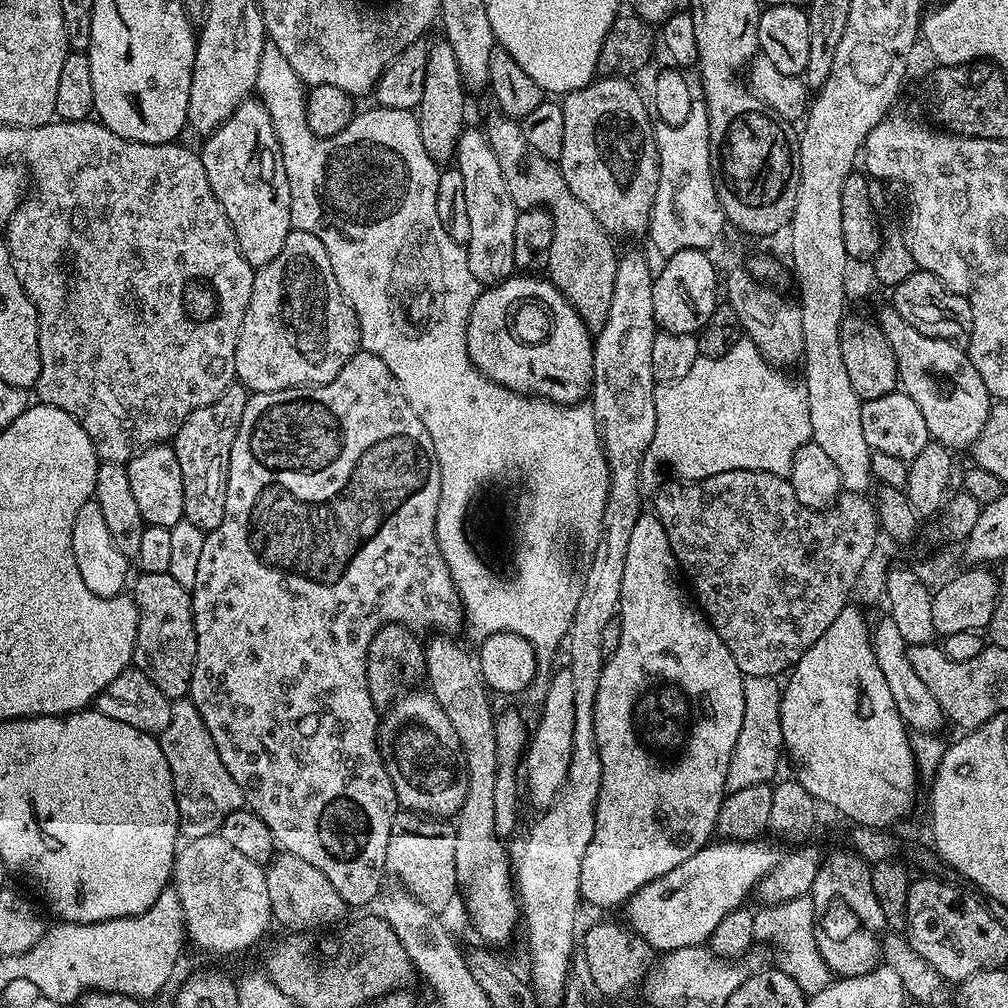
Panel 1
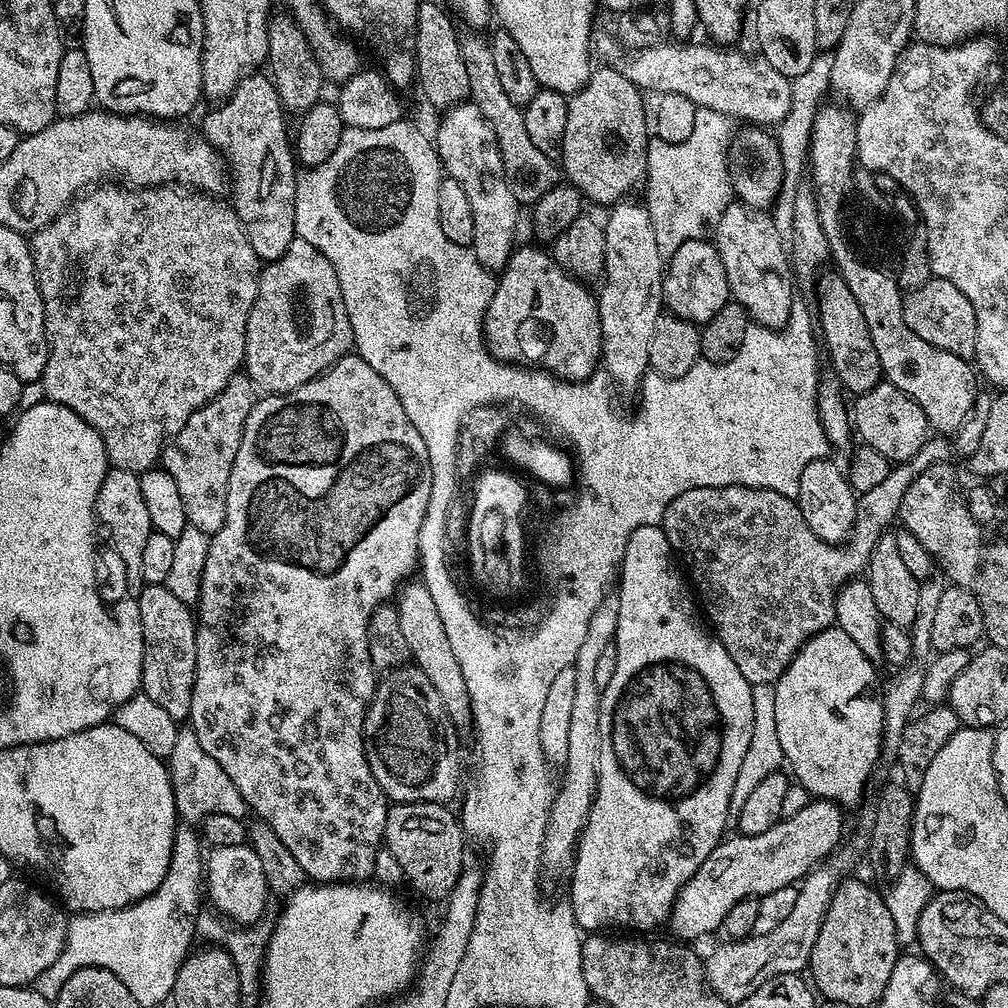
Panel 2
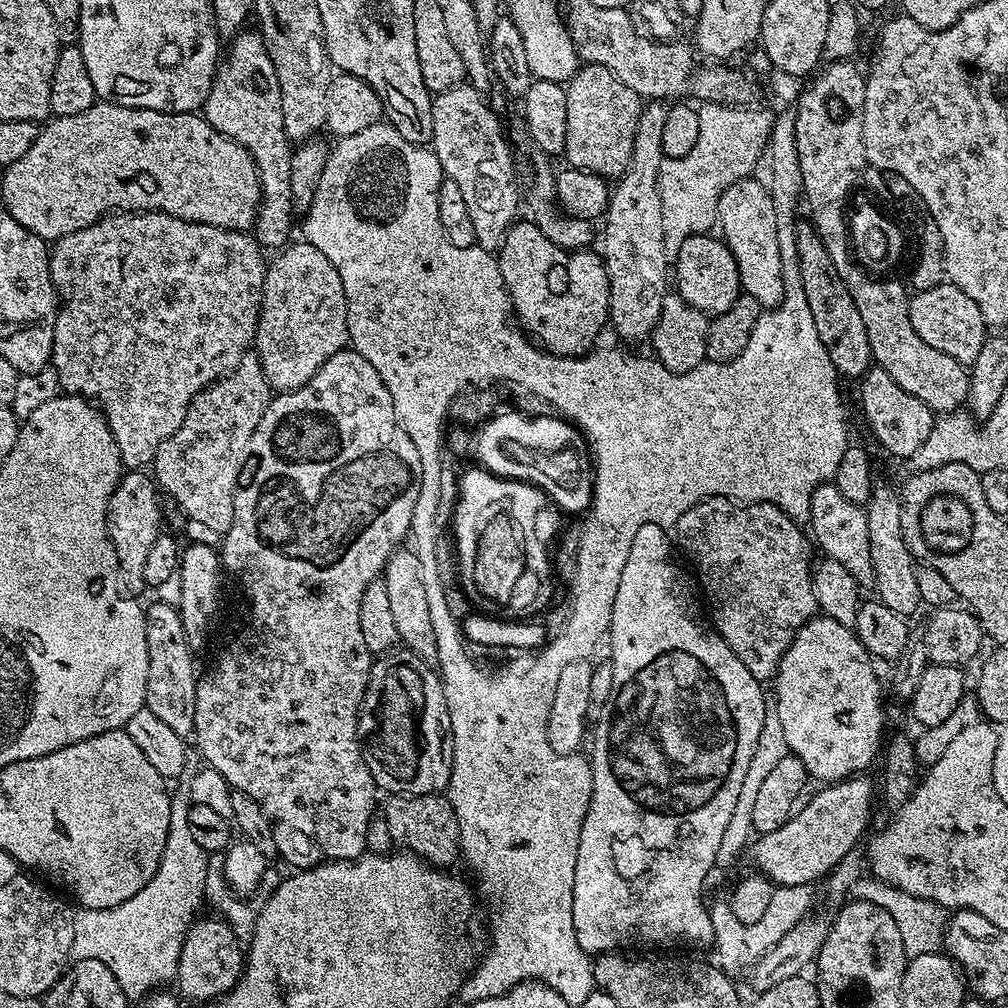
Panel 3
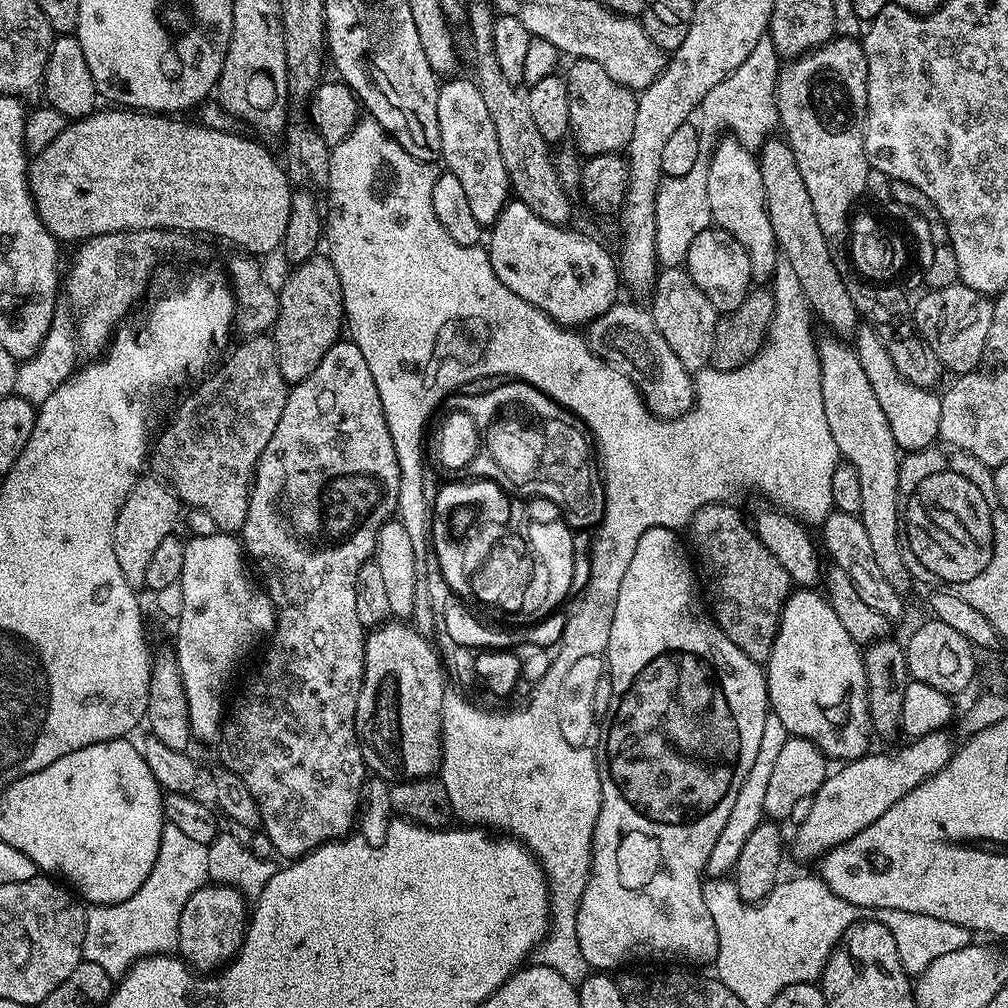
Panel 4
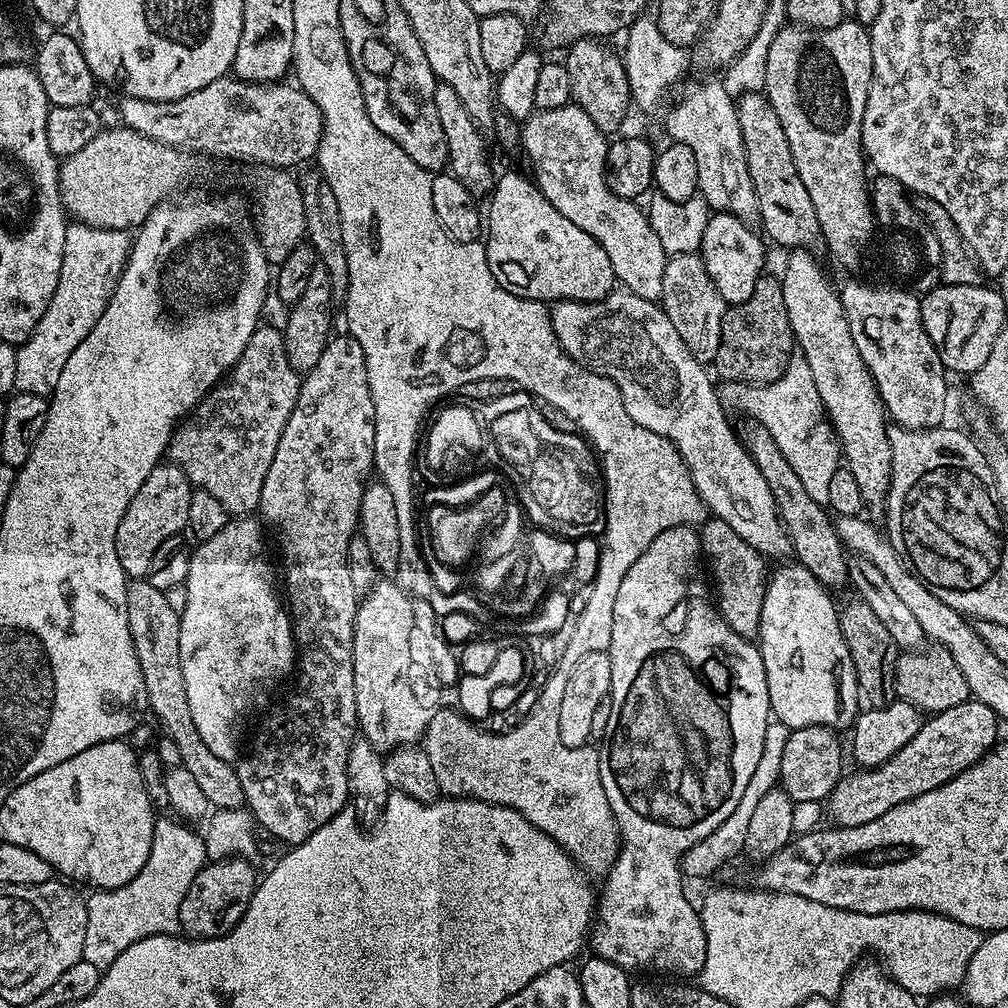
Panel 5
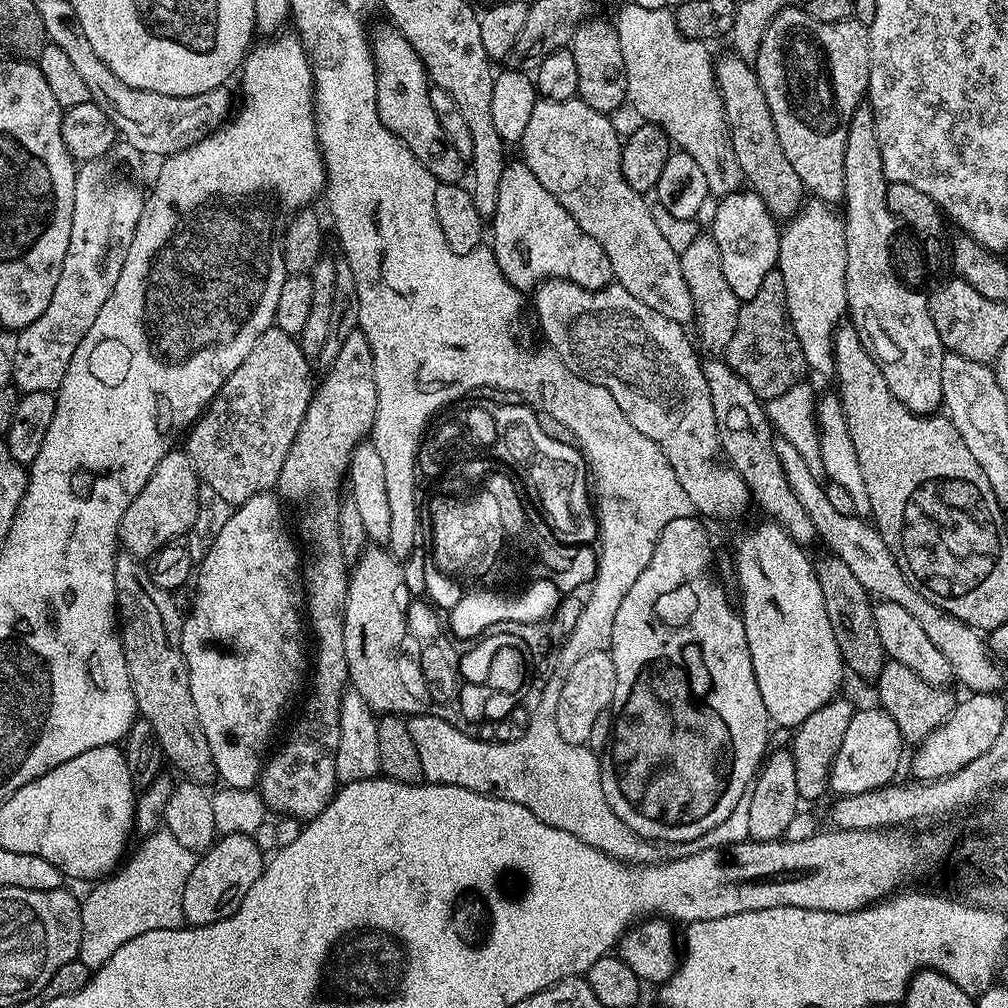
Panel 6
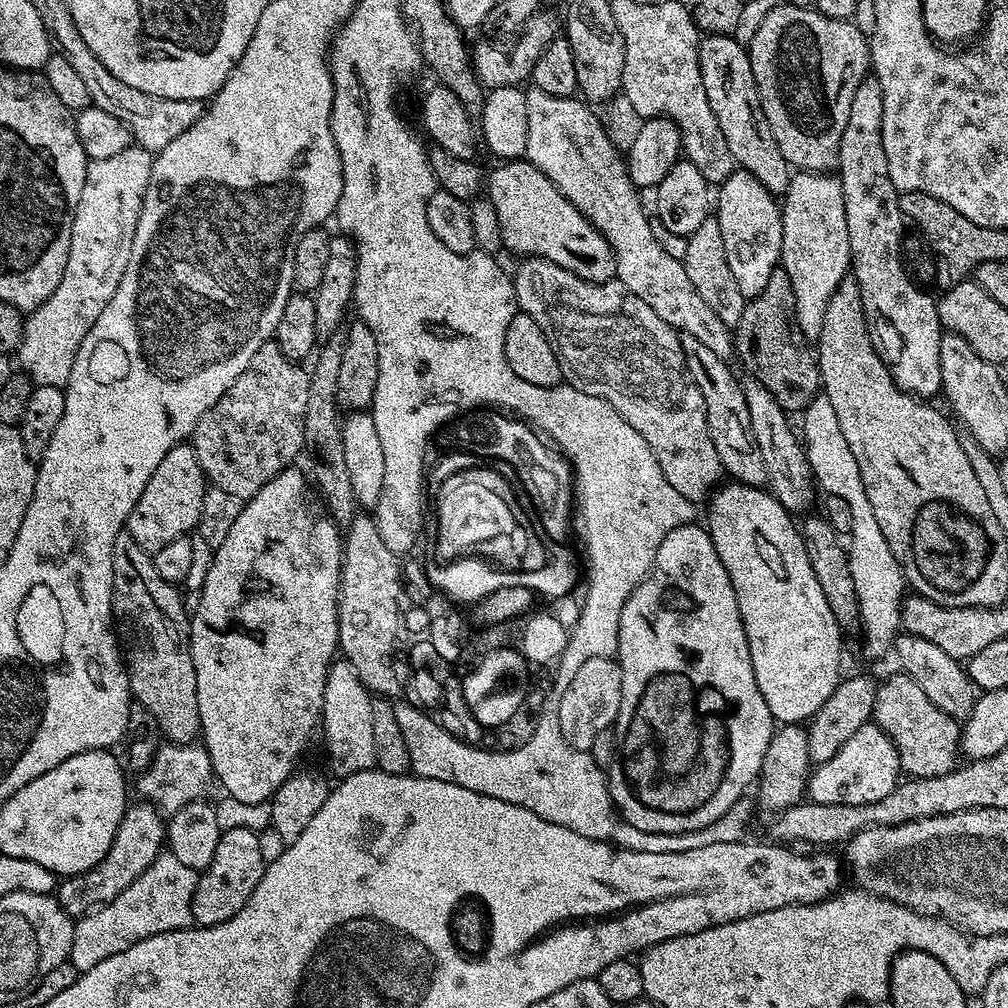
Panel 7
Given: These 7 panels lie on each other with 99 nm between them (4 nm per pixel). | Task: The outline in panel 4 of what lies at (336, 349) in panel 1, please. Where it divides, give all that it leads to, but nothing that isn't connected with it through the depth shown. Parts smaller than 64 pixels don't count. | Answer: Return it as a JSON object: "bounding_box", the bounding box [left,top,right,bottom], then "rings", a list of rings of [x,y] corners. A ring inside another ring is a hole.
{"bounding_box":[270,254,345,385],"rings":[[[317,254],[292,270],[285,278],[284,285],[278,288],[278,295],[280,309],[270,335],[278,350],[282,378],[293,385],[314,374],[314,366],[326,358],[326,350],[341,339],[342,325],[345,323],[342,282],[338,282],[338,274],[327,255]]]}

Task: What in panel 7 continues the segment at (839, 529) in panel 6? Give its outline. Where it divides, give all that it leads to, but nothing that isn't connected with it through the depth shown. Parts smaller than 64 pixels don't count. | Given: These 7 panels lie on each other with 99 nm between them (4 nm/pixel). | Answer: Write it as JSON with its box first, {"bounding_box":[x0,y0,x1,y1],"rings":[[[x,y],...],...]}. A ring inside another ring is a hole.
{"bounding_box":[743,378,814,514],"rings":[[[751,378],[743,381],[744,397],[750,414],[750,426],[752,437],[756,442],[756,448],[762,454],[762,462],[766,462],[769,487],[776,501],[787,508],[793,514],[804,514],[809,511],[812,504],[812,488],[814,489],[814,477],[812,467],[808,461],[808,455],[804,453],[802,440],[799,435],[792,433],[792,424],[789,413],[762,386],[757,380]]]}

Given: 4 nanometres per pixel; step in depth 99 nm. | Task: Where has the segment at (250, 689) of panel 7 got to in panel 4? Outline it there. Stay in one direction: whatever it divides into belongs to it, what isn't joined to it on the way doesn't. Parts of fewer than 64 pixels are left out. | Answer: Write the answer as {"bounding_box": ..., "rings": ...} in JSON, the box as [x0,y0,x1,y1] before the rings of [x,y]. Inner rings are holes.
{"bounding_box":[174,530,276,742],"rings":[[[218,530],[209,536],[192,536],[184,545],[184,553],[186,559],[182,561],[179,582],[182,586],[182,614],[178,618],[177,624],[180,625],[176,628],[174,651],[182,674],[182,686],[186,690],[192,735],[197,741],[216,742],[220,739],[222,721],[226,716],[223,696],[232,680],[232,671],[255,650],[256,643],[263,636],[264,639],[271,637],[276,626],[276,608],[267,591],[259,583],[252,584],[243,543],[233,533]]]}

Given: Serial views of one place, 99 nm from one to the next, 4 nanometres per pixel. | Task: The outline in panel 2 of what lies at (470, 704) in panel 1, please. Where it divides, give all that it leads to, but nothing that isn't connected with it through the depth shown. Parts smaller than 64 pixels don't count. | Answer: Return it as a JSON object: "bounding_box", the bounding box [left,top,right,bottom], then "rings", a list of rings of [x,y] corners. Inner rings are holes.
{"bounding_box":[395,582,472,730],"rings":[[[422,582],[412,583],[405,583],[401,587],[395,601],[411,663],[420,668],[426,678],[430,678],[453,725],[460,730],[464,727],[467,729],[472,723],[472,707],[470,694],[466,690],[466,678],[462,678],[462,666],[458,666],[458,658],[454,658],[454,650],[450,650],[450,638],[446,638],[446,626],[442,626],[442,614],[438,614],[438,606],[434,606],[430,590]]]}

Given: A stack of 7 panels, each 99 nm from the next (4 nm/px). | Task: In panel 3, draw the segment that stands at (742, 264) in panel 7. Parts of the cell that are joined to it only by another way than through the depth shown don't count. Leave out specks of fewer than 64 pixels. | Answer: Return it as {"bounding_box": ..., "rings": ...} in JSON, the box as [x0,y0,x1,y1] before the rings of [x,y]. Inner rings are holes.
{"bounding_box":[674,234,742,318],"rings":[[[712,234],[686,238],[686,242],[682,242],[682,246],[674,253],[674,288],[683,300],[694,306],[694,310],[703,312],[709,318],[722,314],[722,310],[730,310],[730,306],[734,306],[736,299],[742,295],[742,289],[738,278],[738,266],[723,239]]]}

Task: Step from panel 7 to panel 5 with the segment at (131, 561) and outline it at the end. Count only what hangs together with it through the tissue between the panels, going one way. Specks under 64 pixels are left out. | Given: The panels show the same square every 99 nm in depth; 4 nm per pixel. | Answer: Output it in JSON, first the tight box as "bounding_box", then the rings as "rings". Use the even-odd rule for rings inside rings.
{"bounding_box":[126,578,245,808],"rings":[[[136,578],[128,585],[126,594],[128,611],[129,638],[134,642],[134,654],[142,666],[142,678],[146,682],[148,708],[160,719],[163,735],[172,739],[178,746],[181,768],[190,770],[202,794],[206,794],[209,805],[218,808],[245,807],[242,794],[242,782],[238,782],[235,767],[229,761],[217,758],[206,750],[206,742],[198,735],[194,727],[194,718],[190,715],[190,702],[186,702],[186,682],[182,682],[182,662],[180,661],[180,613],[166,602],[166,592],[158,586],[150,586],[146,578]]]}

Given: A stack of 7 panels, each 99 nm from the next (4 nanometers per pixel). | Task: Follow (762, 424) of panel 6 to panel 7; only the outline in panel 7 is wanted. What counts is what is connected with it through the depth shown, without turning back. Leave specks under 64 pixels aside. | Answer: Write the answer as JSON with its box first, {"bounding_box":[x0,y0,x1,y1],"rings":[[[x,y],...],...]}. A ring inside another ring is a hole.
{"bounding_box":[680,333,769,488],"rings":[[[680,333],[680,345],[686,358],[688,372],[692,381],[698,386],[702,394],[702,402],[706,410],[706,426],[710,438],[714,442],[714,450],[718,450],[721,469],[728,472],[733,481],[749,484],[755,488],[764,488],[769,483],[766,472],[766,462],[762,462],[762,454],[756,448],[750,426],[750,414],[746,406],[744,389],[741,381],[732,377],[729,365],[714,350],[702,346],[694,334]]]}

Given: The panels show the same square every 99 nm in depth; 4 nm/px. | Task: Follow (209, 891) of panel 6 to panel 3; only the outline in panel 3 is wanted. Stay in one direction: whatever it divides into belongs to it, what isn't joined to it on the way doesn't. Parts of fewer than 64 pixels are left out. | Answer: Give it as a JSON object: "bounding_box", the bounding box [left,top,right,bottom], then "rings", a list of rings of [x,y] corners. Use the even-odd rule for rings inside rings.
{"bounding_box":[174,919,246,1002],"rings":[[[197,919],[188,929],[182,946],[174,984],[175,987],[180,987],[179,995],[188,1002],[220,999],[237,984],[240,973],[244,970],[246,952],[242,947],[242,941],[234,934],[234,930],[230,930],[225,920],[211,919]]]}

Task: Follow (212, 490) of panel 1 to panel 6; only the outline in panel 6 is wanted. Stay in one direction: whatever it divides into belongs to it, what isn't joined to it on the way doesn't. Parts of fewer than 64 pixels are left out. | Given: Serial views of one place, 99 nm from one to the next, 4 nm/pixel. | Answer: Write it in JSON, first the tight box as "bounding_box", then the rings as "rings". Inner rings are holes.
{"bounding_box":[186,327,314,506],"rings":[[[270,327],[254,342],[242,366],[226,378],[200,419],[187,433],[186,451],[201,484],[210,486],[233,506],[263,492],[272,492],[282,462],[294,446],[298,426],[312,401],[314,380],[309,357],[281,328]]]}

